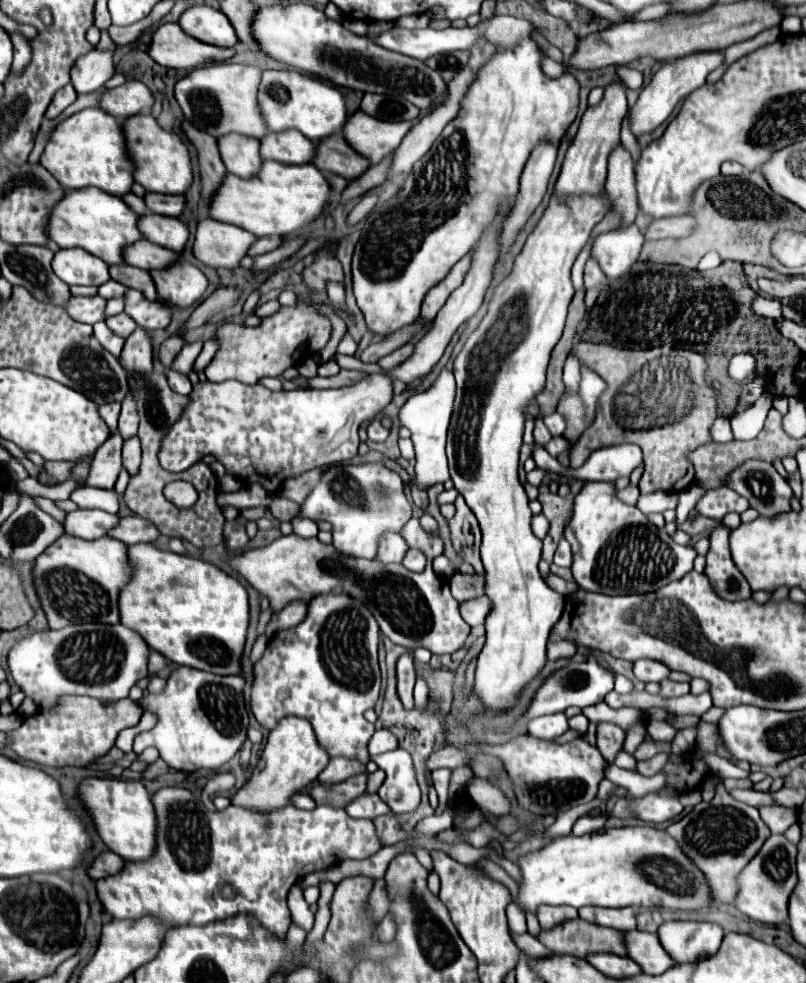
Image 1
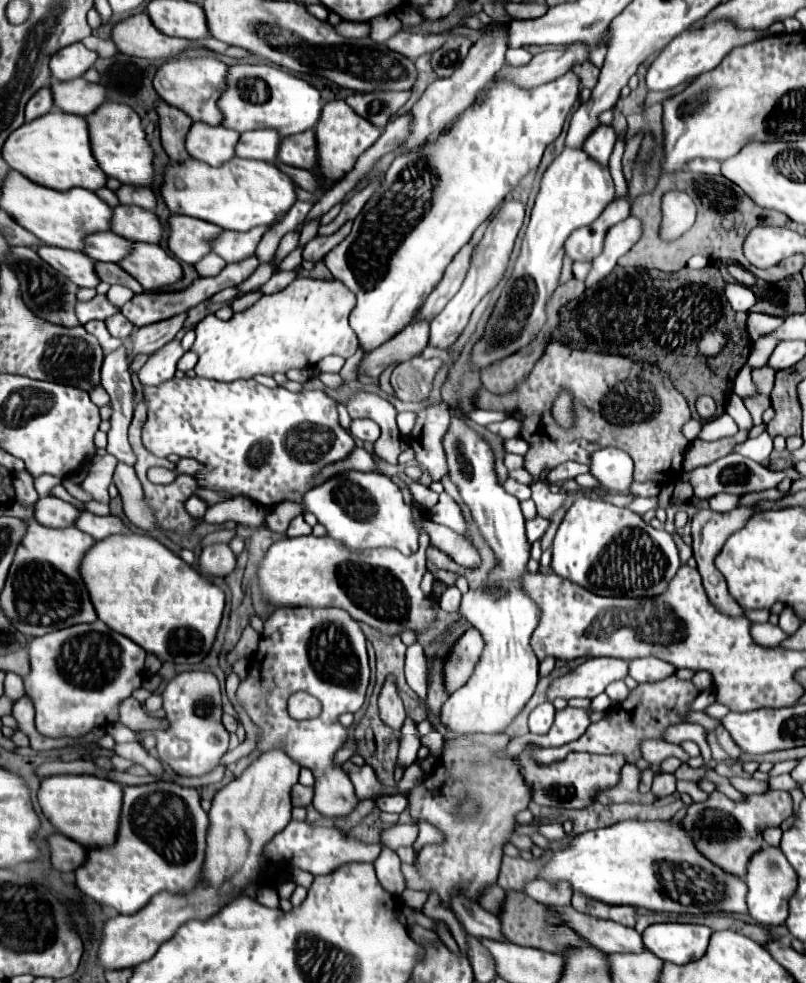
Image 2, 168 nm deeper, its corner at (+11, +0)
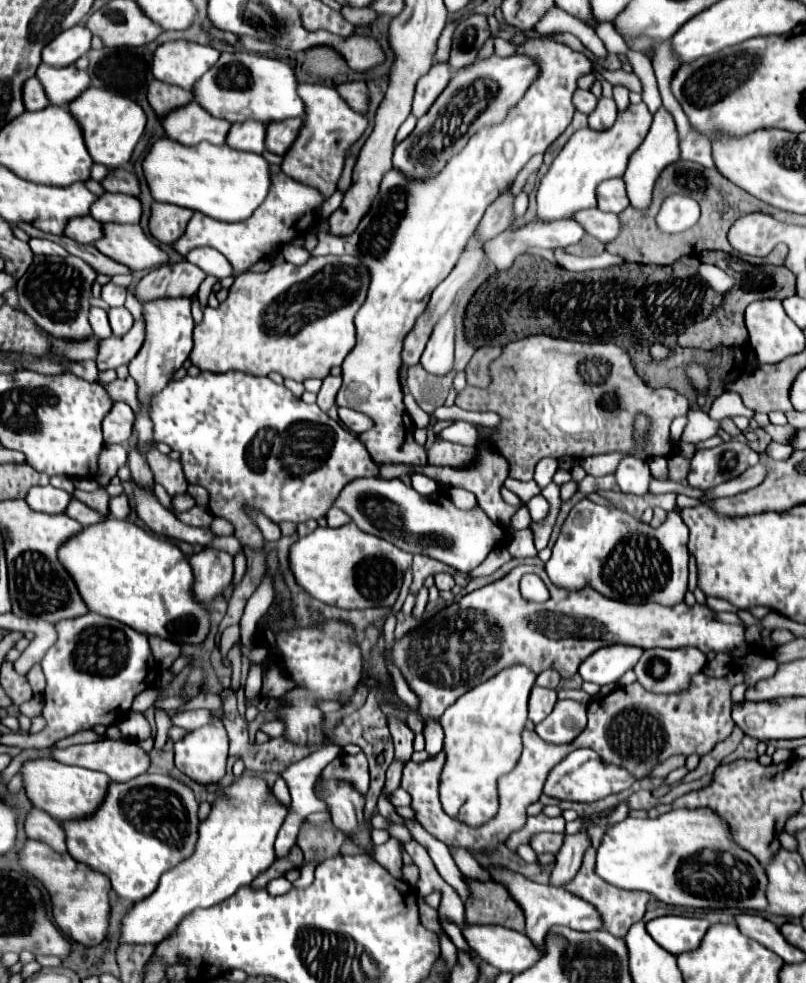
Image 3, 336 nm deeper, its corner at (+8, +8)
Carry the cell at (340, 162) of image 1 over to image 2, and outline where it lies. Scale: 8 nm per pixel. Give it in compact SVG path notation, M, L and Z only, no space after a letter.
M303 131L301 135L291 135L289 139L281 139L279 159L285 165L293 165L293 167L301 167L301 169L319 167L315 131Z

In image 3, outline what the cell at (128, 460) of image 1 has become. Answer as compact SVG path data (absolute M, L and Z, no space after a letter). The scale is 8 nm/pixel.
M126 465L118 471L118 477L120 477L120 481L134 485L136 513L148 525L148 529L154 531L156 535L176 539L176 541L184 541L184 543L190 543L190 545L196 545L196 543L198 545L208 545L214 539L210 529L190 527L190 525L184 525L182 521L178 521L178 517L172 511L168 511L166 507L160 505L160 501L156 499L154 491L142 489L132 481L130 469Z

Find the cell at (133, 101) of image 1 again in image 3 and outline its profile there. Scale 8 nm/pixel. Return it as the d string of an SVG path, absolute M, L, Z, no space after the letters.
M40 63L36 69L36 79L46 91L46 97L52 105L68 105L74 101L84 89L90 87L90 79L86 71L70 67L52 67L46 63Z

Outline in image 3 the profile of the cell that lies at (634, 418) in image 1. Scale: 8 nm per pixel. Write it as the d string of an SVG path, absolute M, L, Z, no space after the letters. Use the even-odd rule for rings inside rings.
M528 335L528 337L522 337L514 343L510 343L502 355L498 359L494 359L490 363L490 379L492 383L488 385L488 389L476 389L476 395L472 397L458 397L456 399L456 405L462 407L462 409L470 409L470 411L492 411L496 415L500 415L500 423L494 427L494 433L490 435L490 443L494 445L494 449L508 461L510 465L510 477L512 479L520 479L520 481L530 481L534 477L534 467L536 463L542 459L542 457L554 457L554 459L560 459L560 457L574 457L574 459L586 459L586 457L592 457L592 455L600 455L600 453L612 453L612 451L628 451L630 447L634 447L632 443L632 437L630 437L630 429L632 429L632 419L638 415L638 413L646 413L652 417L652 429L650 429L650 455L656 455L656 457L666 457L670 455L672 451L672 445L670 445L670 423L678 417L678 415L686 415L688 413L688 399L672 389L650 389L634 371L632 363L630 363L630 357L626 355L626 351L622 351L618 345L614 343L592 343L592 345L584 345L584 343L576 343L576 341L566 341L566 339L554 339L554 337L548 337L548 335ZM592 367L594 369L602 369L602 367L608 367L604 371L604 375L600 375L602 371L598 371L598 375L592 375Z

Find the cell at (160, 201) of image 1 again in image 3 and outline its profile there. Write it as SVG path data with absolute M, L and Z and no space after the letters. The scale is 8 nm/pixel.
M112 169L100 181L100 185L104 187L104 191L110 191L110 193L128 193L134 197L140 193L140 185L138 185L136 175L126 169Z

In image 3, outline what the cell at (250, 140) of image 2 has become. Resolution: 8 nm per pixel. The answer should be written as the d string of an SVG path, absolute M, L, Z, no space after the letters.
M248 119L248 123L232 123L226 143L240 151L262 153L264 151L264 135L266 135L266 125Z

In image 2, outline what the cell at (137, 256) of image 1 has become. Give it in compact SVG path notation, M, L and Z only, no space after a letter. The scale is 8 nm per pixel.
M109 231L109 235L105 233L89 235L89 247L85 247L85 253L89 253L91 259L111 261L111 263L123 259L129 251L131 251L131 243L113 231Z

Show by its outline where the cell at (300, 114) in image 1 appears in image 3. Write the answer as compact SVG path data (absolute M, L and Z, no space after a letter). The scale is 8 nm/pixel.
M224 51L218 63L214 63L214 67L210 67L196 81L192 93L196 103L202 105L214 117L226 119L230 123L248 121L248 119L268 123L268 121L282 121L288 117L304 115L304 103L298 97L296 87L298 81L294 77L294 71L286 63L258 53Z

